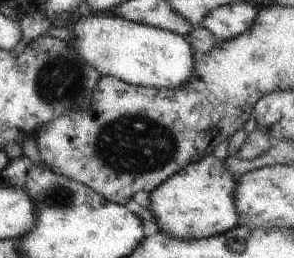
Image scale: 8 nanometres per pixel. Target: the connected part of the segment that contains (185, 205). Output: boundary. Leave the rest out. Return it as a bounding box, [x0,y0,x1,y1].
[149,155,239,239]

